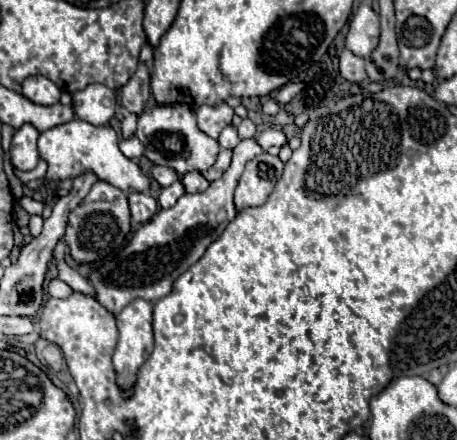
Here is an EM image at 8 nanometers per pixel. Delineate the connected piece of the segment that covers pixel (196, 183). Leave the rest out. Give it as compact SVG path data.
M190 171L188 175L184 175L182 183L184 183L186 193L200 193L200 191L204 191L208 187L208 181L198 171Z

